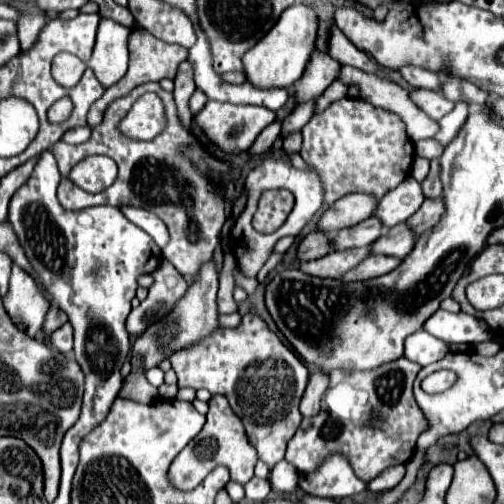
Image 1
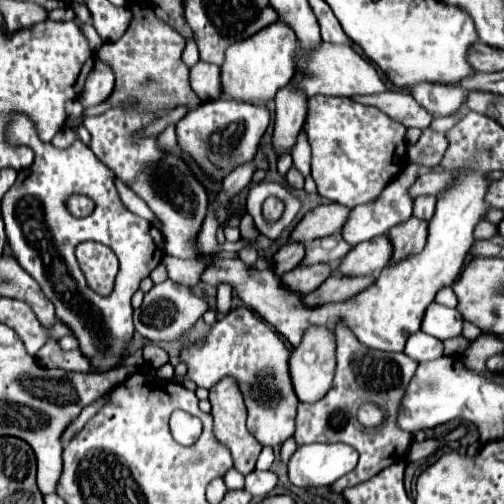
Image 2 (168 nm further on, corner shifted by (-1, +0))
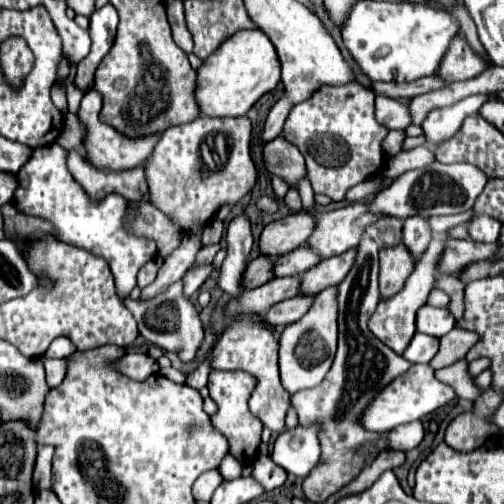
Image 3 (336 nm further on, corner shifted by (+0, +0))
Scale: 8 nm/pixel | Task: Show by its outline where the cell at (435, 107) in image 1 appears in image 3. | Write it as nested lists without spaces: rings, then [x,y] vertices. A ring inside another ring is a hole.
[[[384,95],[376,97],[376,121],[388,129],[406,129],[412,123],[412,117],[408,113],[408,105],[398,99],[390,99]]]

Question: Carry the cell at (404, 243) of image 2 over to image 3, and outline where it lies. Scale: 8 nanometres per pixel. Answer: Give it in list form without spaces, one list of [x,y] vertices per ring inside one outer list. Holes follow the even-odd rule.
[[[404,245],[380,251],[380,297],[390,299],[402,287],[414,269],[414,259]]]

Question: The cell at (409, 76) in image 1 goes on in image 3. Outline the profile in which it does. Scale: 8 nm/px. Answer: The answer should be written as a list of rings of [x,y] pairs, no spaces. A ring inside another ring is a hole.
[[[470,95],[456,105],[436,109],[434,113],[428,113],[426,121],[422,123],[426,145],[428,147],[438,147],[446,143],[448,139],[454,137],[454,133],[460,129],[462,121],[468,115],[476,115],[480,107],[490,99],[490,95]]]

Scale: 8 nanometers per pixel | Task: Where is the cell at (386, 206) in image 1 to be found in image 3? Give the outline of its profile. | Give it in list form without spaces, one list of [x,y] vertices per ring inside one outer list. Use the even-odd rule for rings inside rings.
[[[304,179],[300,181],[298,185],[298,193],[302,197],[302,205],[304,205],[304,213],[312,215],[314,219],[314,231],[312,235],[308,237],[306,241],[306,247],[310,247],[314,253],[318,253],[322,259],[328,259],[328,257],[334,257],[334,255],[340,255],[352,247],[358,245],[360,237],[362,237],[362,231],[364,231],[364,225],[372,223],[372,221],[378,221],[382,215],[374,215],[374,213],[368,213],[368,203],[354,203],[354,205],[346,205],[346,207],[340,207],[338,211],[320,211],[316,209],[316,201],[314,201],[314,191],[310,187],[310,181]]]

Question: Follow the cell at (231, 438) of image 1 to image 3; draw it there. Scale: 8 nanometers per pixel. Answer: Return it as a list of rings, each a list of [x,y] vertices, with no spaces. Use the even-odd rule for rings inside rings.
[[[218,369],[210,371],[208,389],[210,389],[210,397],[218,405],[218,413],[212,415],[212,423],[216,425],[216,429],[220,429],[226,435],[226,439],[230,443],[230,453],[242,465],[248,461],[252,463],[256,459],[260,433],[262,433],[262,421],[248,407],[248,399],[252,395],[254,387],[256,387],[256,377],[246,371],[218,371]]]

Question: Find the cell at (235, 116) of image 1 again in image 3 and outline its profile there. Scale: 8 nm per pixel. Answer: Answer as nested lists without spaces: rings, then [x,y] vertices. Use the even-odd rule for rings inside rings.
[[[198,117],[188,125],[176,125],[172,129],[166,129],[156,143],[152,155],[144,163],[150,203],[160,209],[168,219],[178,223],[184,233],[208,223],[220,207],[236,205],[256,185],[256,167],[250,157],[250,133],[252,125],[248,117]]]

